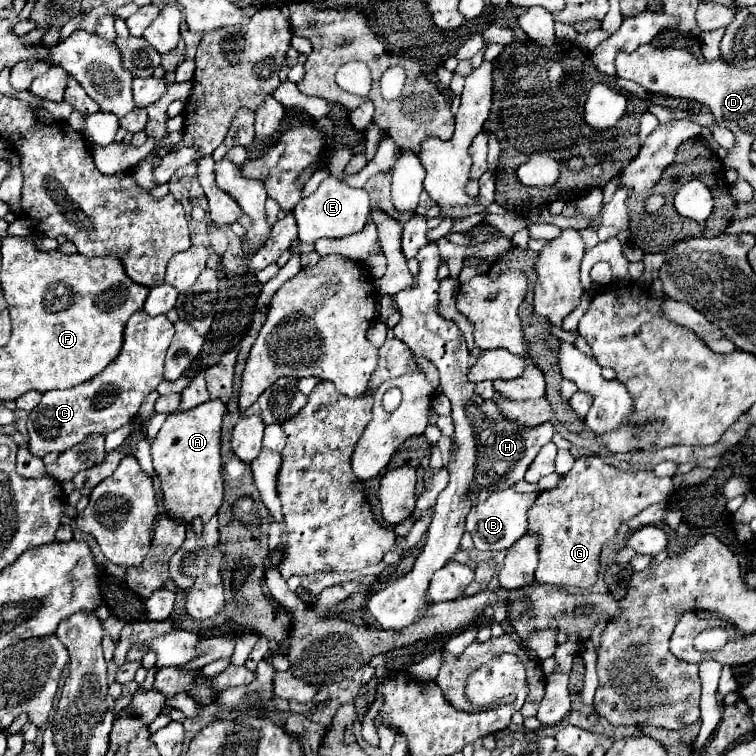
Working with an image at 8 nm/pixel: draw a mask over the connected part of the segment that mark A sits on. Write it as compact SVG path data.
M220 399L202 403L200 407L168 415L160 435L152 441L152 459L156 475L162 481L164 509L172 519L192 521L200 517L204 523L218 513L224 501L220 429L226 405Z

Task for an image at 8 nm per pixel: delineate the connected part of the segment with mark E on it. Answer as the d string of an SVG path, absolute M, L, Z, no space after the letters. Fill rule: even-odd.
M332 175L326 177L320 183L320 187L312 195L302 199L294 209L294 217L298 223L298 239L304 243L314 243L320 237L342 239L346 235L358 233L366 225L368 215L370 215L368 193L364 189L354 189Z

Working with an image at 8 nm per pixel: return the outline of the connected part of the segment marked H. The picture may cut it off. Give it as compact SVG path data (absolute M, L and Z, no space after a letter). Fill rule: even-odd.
M434 243L422 247L416 255L420 261L420 273L416 275L416 287L406 289L394 297L402 319L394 327L394 335L404 341L412 353L430 359L440 371L440 391L452 401L452 419L454 419L454 451L450 463L446 465L450 473L448 487L438 495L434 505L434 517L428 529L428 539L418 555L414 569L400 577L398 581L388 583L382 591L374 593L368 601L368 611L386 631L402 631L424 617L424 611L430 607L426 591L432 579L432 573L442 569L452 555L460 549L460 539L464 535L464 521L474 503L484 501L496 489L508 489L512 483L524 479L528 465L534 461L538 451L552 441L556 427L552 423L542 423L540 427L516 427L512 419L504 419L500 409L492 399L480 399L474 393L474 383L466 379L468 373L468 349L462 331L450 319L444 319L438 311L438 265L440 251Z

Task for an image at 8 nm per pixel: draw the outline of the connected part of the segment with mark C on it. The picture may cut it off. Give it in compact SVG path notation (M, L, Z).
M146 311L134 313L124 329L124 347L120 355L96 375L92 381L64 391L46 391L38 407L30 411L28 435L30 451L44 457L52 451L62 453L80 443L90 433L110 433L124 423L130 423L138 413L142 401L164 379L164 357L174 337L174 325L166 315L148 315Z

